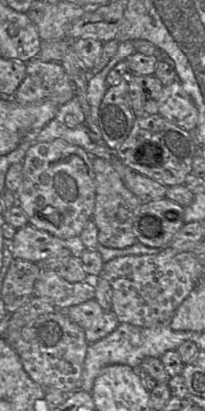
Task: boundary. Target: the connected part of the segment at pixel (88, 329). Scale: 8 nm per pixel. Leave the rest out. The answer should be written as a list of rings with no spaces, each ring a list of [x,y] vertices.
[[[95,298],[61,311],[83,328],[89,344],[104,338],[120,324],[113,310],[104,310]]]

